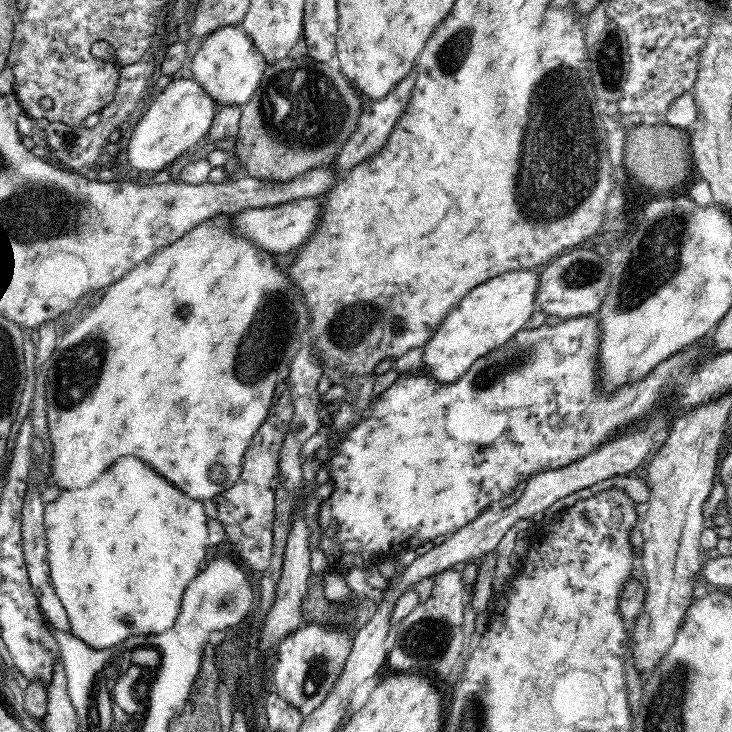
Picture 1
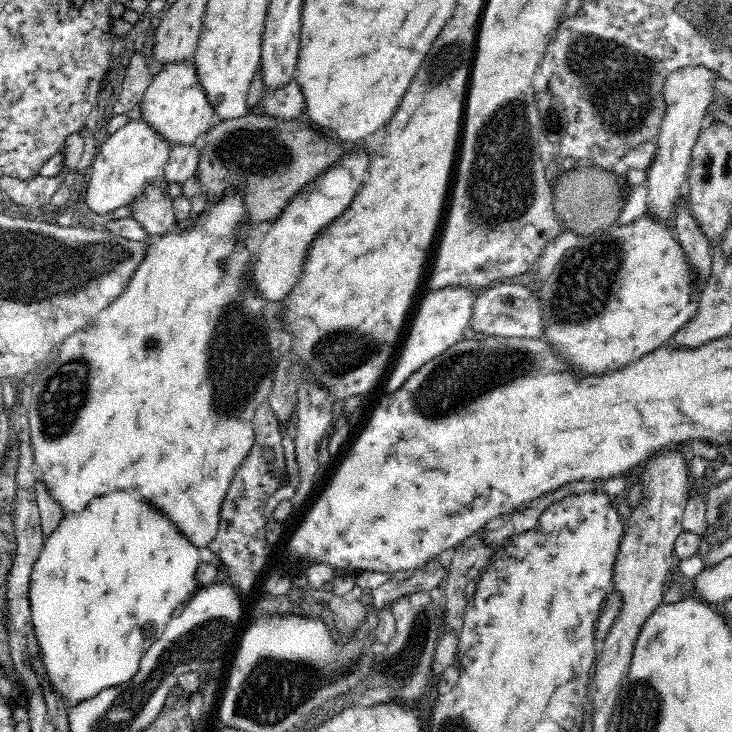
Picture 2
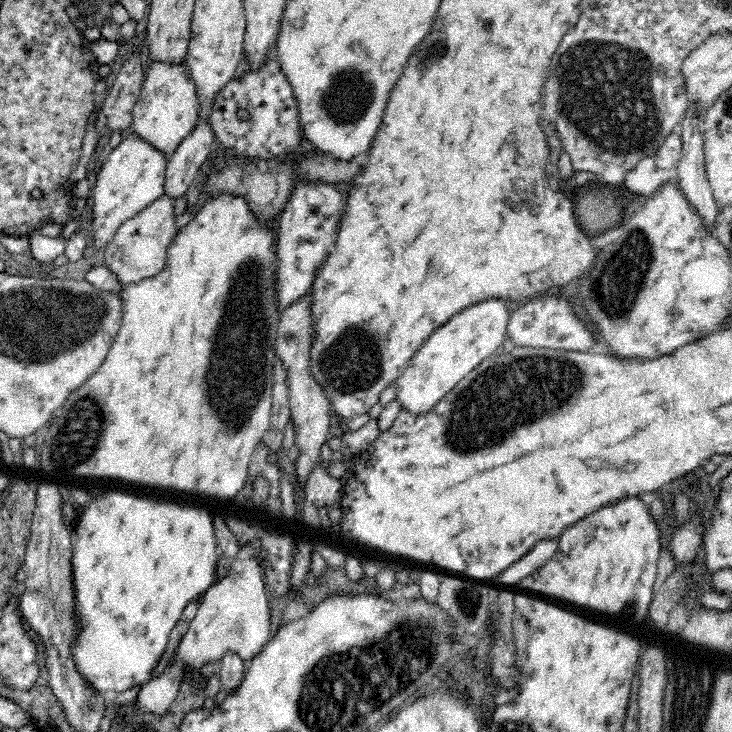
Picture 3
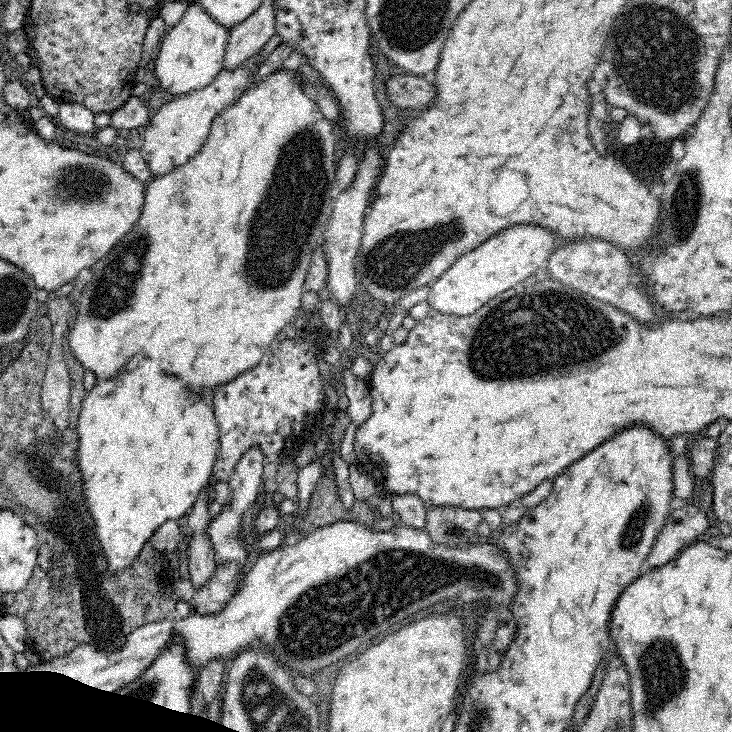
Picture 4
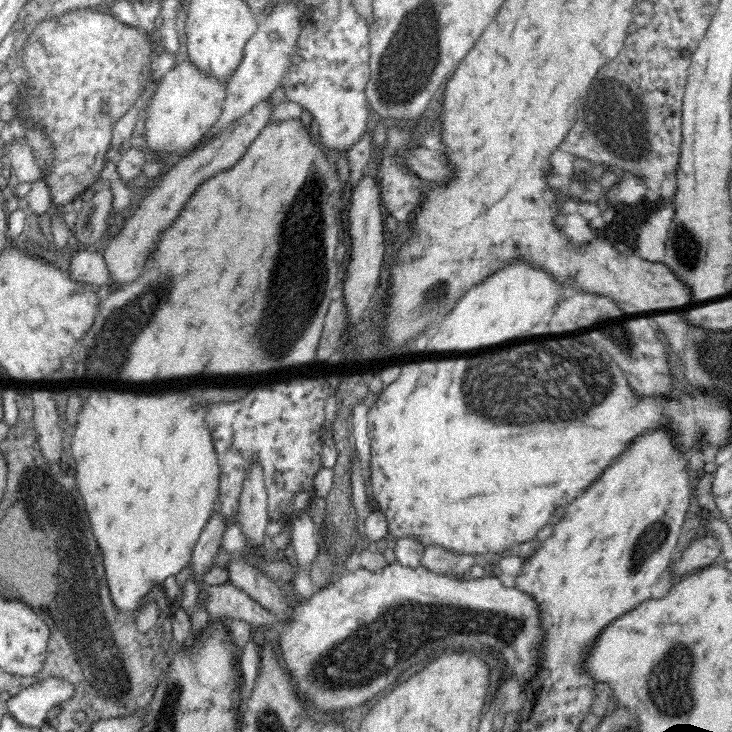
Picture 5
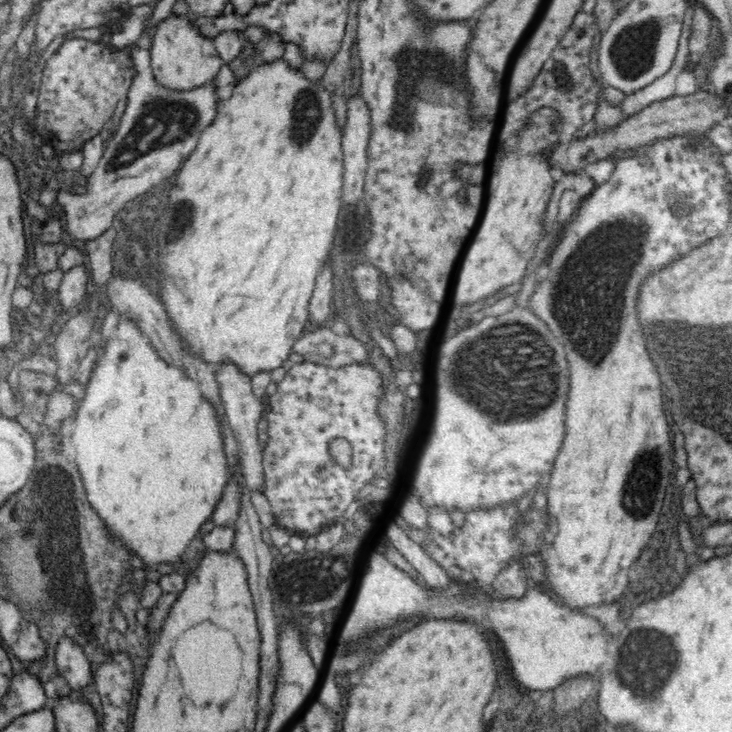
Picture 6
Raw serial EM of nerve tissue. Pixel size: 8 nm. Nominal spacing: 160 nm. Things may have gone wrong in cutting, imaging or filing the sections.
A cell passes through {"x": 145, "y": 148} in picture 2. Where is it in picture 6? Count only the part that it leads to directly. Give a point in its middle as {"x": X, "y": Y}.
{"x": 182, "y": 58}

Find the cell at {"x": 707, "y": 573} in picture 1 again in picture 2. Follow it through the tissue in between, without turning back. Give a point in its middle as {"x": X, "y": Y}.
{"x": 718, "y": 584}

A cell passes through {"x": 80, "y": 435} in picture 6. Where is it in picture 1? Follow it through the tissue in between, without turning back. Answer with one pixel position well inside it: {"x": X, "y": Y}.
{"x": 117, "y": 549}

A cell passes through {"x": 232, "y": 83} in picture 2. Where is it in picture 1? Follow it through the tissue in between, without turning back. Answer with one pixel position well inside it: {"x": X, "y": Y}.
{"x": 277, "y": 16}

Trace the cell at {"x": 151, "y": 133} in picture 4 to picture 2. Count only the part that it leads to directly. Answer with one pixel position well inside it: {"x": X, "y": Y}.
{"x": 153, "y": 209}

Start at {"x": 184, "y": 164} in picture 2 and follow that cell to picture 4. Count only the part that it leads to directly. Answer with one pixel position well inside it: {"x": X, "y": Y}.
{"x": 249, "y": 38}

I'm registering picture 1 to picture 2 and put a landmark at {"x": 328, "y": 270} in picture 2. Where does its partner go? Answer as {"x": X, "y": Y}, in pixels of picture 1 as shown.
{"x": 368, "y": 224}

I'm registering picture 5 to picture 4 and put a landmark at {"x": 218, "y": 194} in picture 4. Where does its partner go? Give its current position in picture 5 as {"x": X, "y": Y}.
{"x": 201, "y": 291}

